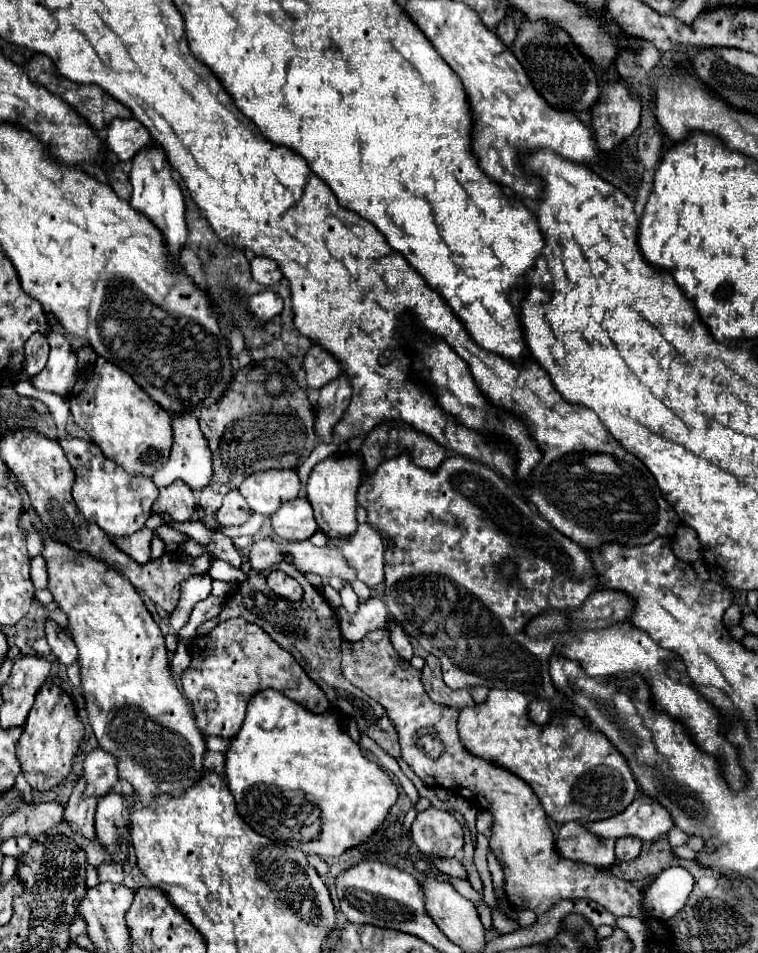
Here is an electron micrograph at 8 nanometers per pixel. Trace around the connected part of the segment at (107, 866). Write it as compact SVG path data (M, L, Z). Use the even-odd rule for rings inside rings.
M102 863L102 865L98 865L98 879L100 881L122 883L124 871L122 871L122 867L118 863Z

